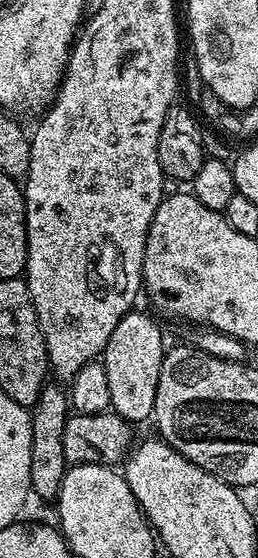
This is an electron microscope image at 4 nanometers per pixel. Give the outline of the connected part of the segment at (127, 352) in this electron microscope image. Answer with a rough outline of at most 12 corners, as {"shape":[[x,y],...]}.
{"shape":[[145,313],[119,319],[103,354],[112,412],[148,422],[167,352]]}

